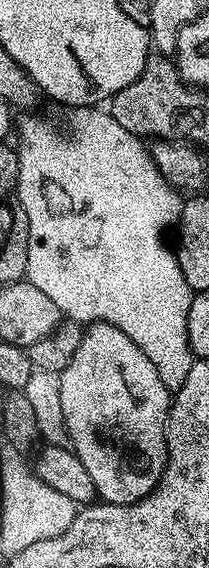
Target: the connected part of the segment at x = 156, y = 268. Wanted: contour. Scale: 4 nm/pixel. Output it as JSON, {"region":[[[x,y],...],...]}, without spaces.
{"region":[[[99,107],[76,108],[72,112],[75,113],[71,117],[72,133],[68,137],[59,137],[58,131],[53,126],[46,125],[45,122],[31,117],[35,115],[24,116],[27,118],[20,125],[18,122],[17,133],[19,129],[20,141],[18,144],[21,148],[18,150],[19,183],[17,194],[19,193],[19,197],[17,197],[17,204],[25,207],[25,215],[29,215],[29,267],[27,268],[26,280],[31,281],[33,287],[45,291],[45,295],[49,295],[49,299],[53,299],[53,303],[57,303],[64,318],[80,323],[104,321],[117,327],[117,331],[125,331],[125,335],[129,335],[129,339],[133,339],[133,343],[137,343],[137,347],[141,347],[141,351],[145,351],[149,363],[153,363],[153,367],[157,367],[157,376],[160,377],[161,383],[165,383],[165,387],[169,391],[174,391],[181,387],[181,383],[185,383],[185,378],[189,375],[193,364],[193,354],[189,347],[189,335],[187,334],[193,290],[189,287],[189,283],[185,283],[185,275],[181,275],[176,250],[172,246],[170,249],[166,241],[167,232],[170,229],[172,232],[178,226],[184,198],[180,196],[174,185],[169,184],[163,178],[150,152],[145,147],[144,149],[141,147],[140,138],[125,131],[125,127],[121,127],[121,123],[117,123],[117,119],[113,119],[110,112],[103,110],[102,113],[101,110],[102,108]]]}

